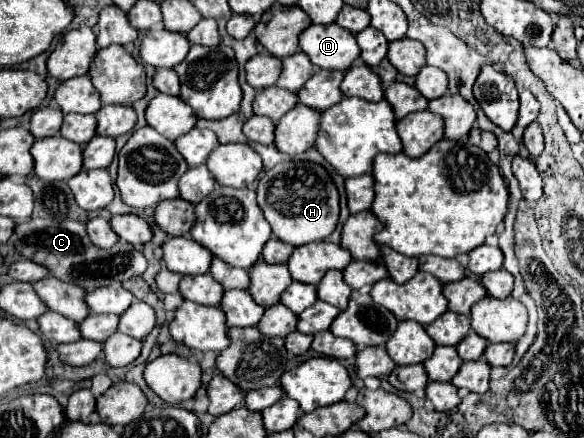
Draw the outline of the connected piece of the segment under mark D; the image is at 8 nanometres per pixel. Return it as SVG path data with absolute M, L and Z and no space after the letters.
M337 23L309 25L299 35L301 51L321 69L347 71L355 59L359 59L359 47L355 35Z

